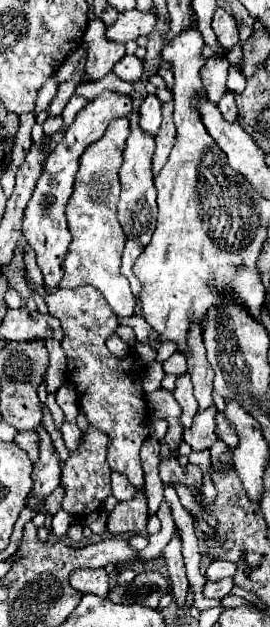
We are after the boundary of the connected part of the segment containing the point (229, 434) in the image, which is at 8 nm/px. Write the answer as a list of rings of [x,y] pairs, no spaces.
[[[216,413],[216,435],[218,435],[228,447],[232,447],[232,449],[238,445],[236,429],[234,429],[234,425],[232,425],[222,413]]]

